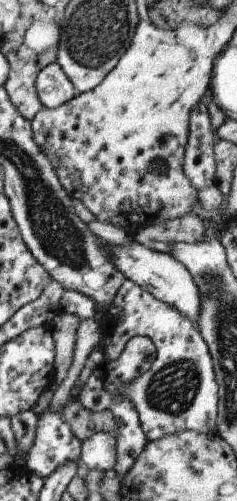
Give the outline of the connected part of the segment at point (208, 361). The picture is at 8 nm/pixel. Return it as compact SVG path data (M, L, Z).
M126 279L110 308L97 321L101 334L100 346L105 359L116 360L126 343L136 335L151 338L155 344L156 360L152 363L152 368L130 384L118 388L120 396L128 398L134 404L141 429L148 441L156 441L185 430L206 434L215 432L219 400L212 355L199 328L192 324L190 318Z

